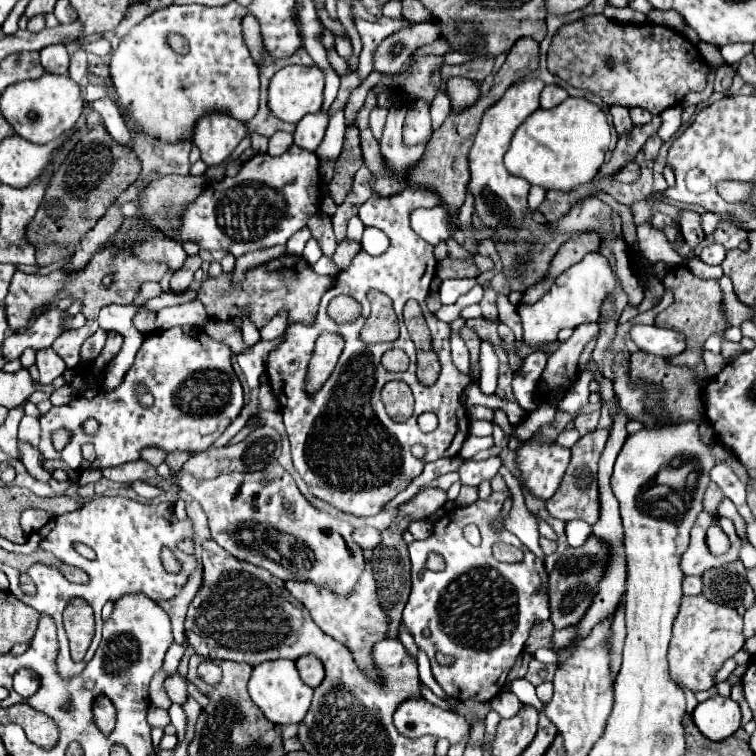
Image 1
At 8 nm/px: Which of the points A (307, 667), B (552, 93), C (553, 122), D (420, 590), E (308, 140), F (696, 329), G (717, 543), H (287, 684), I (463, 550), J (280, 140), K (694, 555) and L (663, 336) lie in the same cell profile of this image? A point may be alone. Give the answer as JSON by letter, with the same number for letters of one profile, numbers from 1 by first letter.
{"A":1,"B":2,"C":3,"D":4,"E":5,"F":6,"G":7,"H":8,"I":4,"J":9,"K":10,"L":11}

